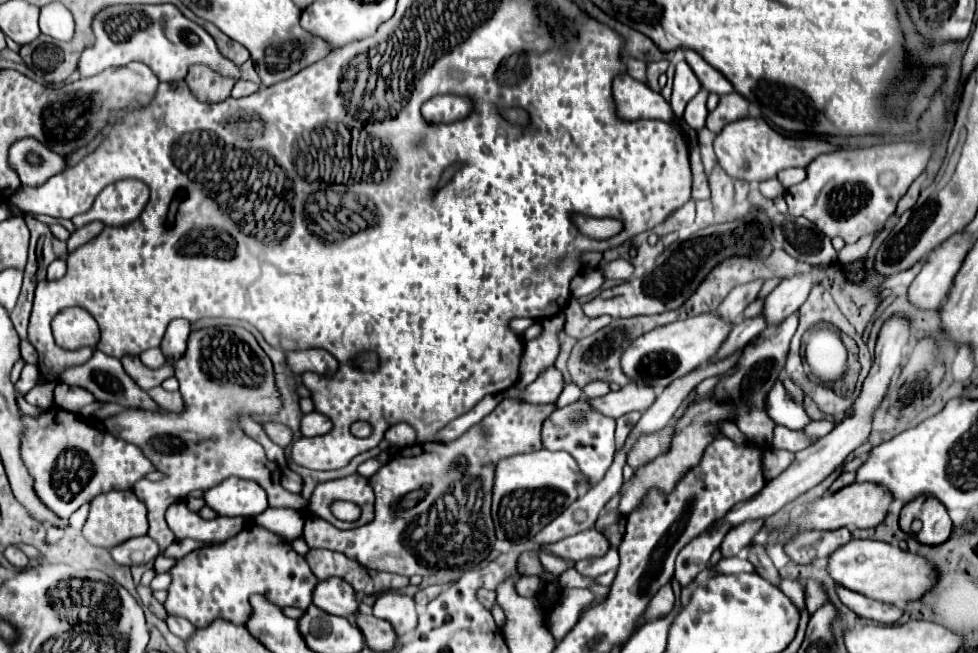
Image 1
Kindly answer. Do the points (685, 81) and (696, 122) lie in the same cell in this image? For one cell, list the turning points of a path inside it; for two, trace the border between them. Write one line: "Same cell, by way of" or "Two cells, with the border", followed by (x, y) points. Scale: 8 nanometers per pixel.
Two cells, with the border (683, 120), (686, 105), (700, 92), (701, 88)

